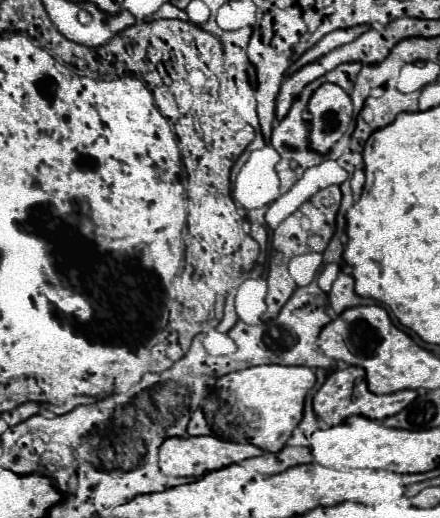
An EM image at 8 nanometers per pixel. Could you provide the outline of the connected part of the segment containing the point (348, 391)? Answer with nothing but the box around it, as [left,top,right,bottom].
[313,366,417,426]

